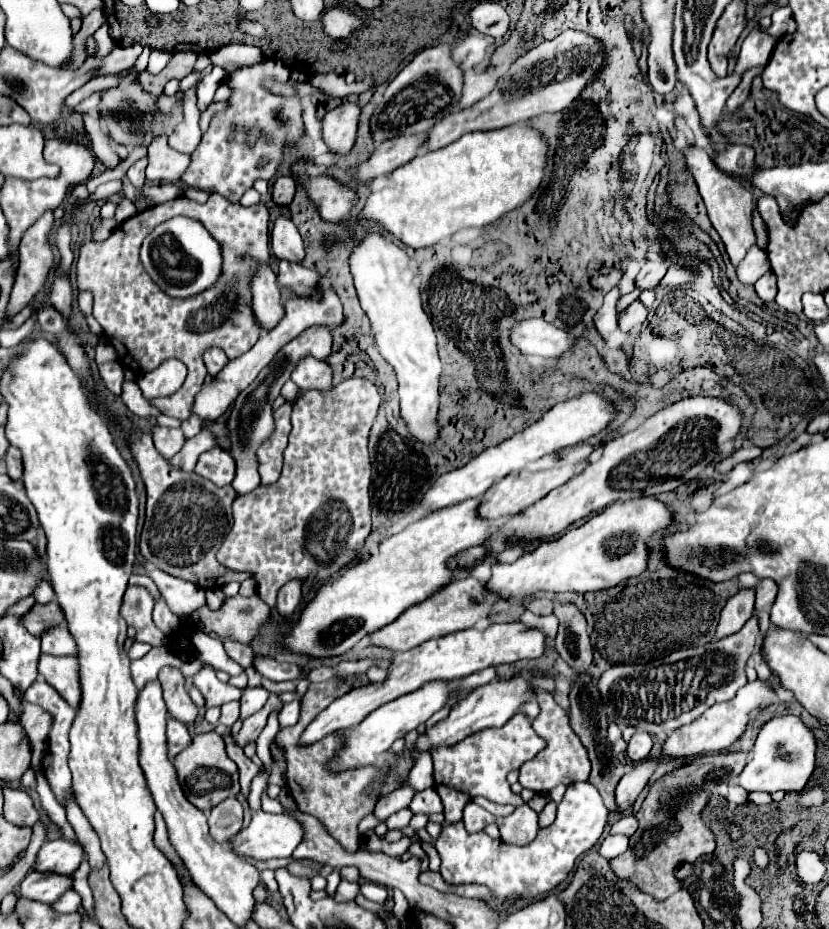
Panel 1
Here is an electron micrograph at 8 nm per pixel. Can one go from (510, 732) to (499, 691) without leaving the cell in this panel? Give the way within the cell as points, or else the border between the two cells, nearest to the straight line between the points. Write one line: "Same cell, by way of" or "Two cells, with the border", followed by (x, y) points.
Two cells, with the border (433, 750), (444, 746), (452, 747), (483, 729), (503, 727), (517, 711), (522, 710)

